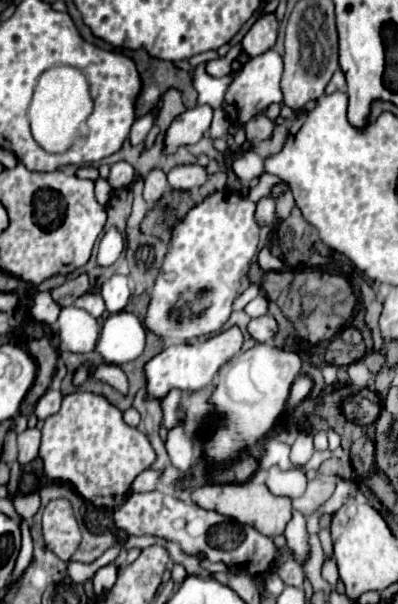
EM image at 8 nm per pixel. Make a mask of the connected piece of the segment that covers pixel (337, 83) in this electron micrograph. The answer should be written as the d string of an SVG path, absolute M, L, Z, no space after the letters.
M336 70L336 72L334 72L332 80L330 80L328 86L326 86L326 94L332 94L332 92L336 92L336 90L346 90L346 80L344 80L344 72L342 72L342 70Z

